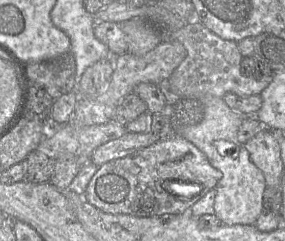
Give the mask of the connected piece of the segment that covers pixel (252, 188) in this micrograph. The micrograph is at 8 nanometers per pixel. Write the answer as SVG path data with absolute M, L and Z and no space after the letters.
M206 97L202 98L200 102L203 105L202 119L193 125L180 125L177 133L201 150L209 163L222 173L222 178L214 188L216 190L214 215L223 225L255 225L257 218L264 210L263 193L267 184L263 173L251 161L249 152L238 140L238 130L245 116L232 110L220 97Z

